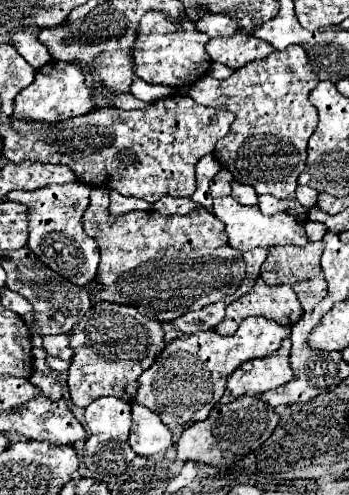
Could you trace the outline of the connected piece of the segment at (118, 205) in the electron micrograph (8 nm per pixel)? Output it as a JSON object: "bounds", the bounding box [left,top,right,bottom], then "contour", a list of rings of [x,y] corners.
{"bounds":[109,191,152,217],"contour":[[[111,191],[111,205],[109,205],[109,215],[119,217],[131,211],[149,211],[152,209],[151,203],[144,199],[133,199],[133,197],[123,197],[121,193]]]}

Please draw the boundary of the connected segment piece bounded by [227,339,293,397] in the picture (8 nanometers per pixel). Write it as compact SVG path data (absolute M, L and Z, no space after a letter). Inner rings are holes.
M291 341L281 345L279 351L269 353L263 359L251 359L239 369L231 373L227 379L227 389L233 397L241 395L261 395L269 389L277 389L279 385L287 383L291 379L291 367L289 367L289 351Z

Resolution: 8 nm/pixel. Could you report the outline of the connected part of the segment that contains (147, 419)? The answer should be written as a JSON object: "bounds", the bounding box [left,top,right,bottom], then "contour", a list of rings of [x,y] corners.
{"bounds":[129,405,171,457],"contour":[[[131,405],[133,423],[129,445],[137,455],[149,457],[159,451],[165,451],[171,445],[171,431],[159,421],[159,417],[143,405]]]}

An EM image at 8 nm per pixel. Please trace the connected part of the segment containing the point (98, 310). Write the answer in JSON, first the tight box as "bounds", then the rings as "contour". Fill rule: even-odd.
{"bounds":[67,301,165,407],"contour":[[[101,301],[93,305],[91,313],[87,313],[83,321],[79,321],[79,329],[71,333],[71,349],[75,351],[75,357],[67,371],[67,383],[73,405],[87,407],[105,395],[133,401],[139,387],[139,375],[149,369],[165,349],[163,327],[159,319],[147,317],[131,305]]]}

